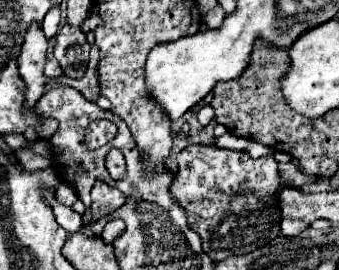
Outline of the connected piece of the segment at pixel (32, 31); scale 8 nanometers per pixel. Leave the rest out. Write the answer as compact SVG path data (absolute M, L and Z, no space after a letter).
M31 23L29 31L25 33L25 41L23 41L23 47L21 47L21 53L17 59L19 73L27 85L25 103L29 103L29 107L33 107L39 101L39 97L43 95L45 51L47 51L47 39L43 33L43 27L41 27L41 23Z

